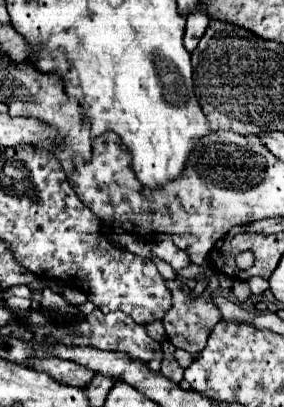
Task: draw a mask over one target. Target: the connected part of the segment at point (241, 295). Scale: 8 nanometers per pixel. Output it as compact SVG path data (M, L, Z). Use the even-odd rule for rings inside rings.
M234 280L232 292L234 292L236 300L240 300L240 302L246 302L246 300L252 296L252 292L250 292L250 288L248 288L248 282L242 282L242 280Z

